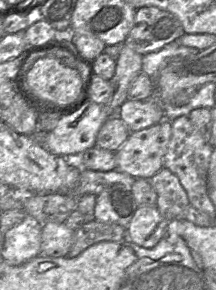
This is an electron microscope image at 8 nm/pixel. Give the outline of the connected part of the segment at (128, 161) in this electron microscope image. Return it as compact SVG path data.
M171 121L130 132L115 152L116 169L134 178L150 179L163 168L163 156L172 133Z

